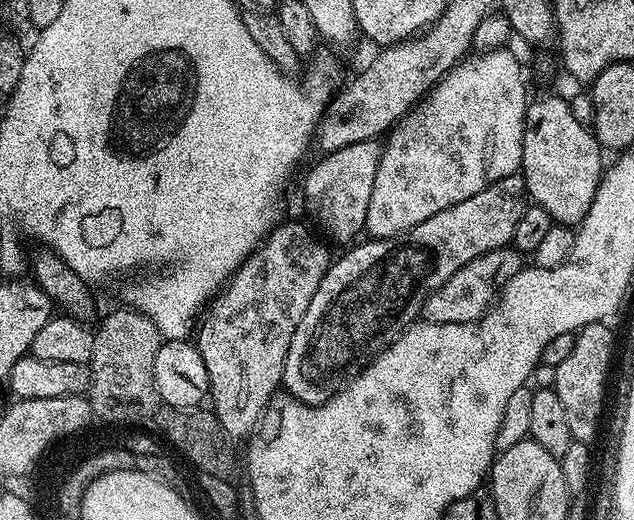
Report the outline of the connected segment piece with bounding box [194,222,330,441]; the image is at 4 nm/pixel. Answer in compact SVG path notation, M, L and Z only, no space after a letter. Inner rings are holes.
M287 222L273 228L264 243L212 297L195 329L194 343L202 354L202 362L206 362L210 407L215 412L225 436L233 441L243 441L255 433L265 410L277 395L276 387L281 387L284 378L290 338L294 338L294 330L298 330L298 322L302 322L302 314L306 314L306 306L310 306L310 298L314 298L314 290L318 290L328 269L329 245L323 239L316 240L317 233L312 228L311 230L304 224Z

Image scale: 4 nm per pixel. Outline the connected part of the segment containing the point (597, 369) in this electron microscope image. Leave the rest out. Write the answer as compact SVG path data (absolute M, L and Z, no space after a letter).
M607 323L588 324L575 333L576 341L570 355L556 368L556 393L566 409L566 422L570 426L573 441L591 445L600 428L600 415L604 412L604 387L608 384L608 367L612 364L612 332Z

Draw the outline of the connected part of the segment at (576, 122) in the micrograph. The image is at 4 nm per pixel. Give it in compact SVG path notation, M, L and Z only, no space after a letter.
M540 96L537 98L529 99L528 108L524 111L524 141L522 142L522 162L520 163L522 169L522 175L524 178L524 185L528 188L528 195L530 197L531 203L535 207L546 210L546 214L550 214L550 218L557 224L566 224L569 226L578 226L586 218L586 214L590 210L590 206L594 202L594 194L598 190L600 185L600 177L606 168L606 160L603 160L602 149L599 142L589 125L584 124L582 121L576 117L576 112L563 100L560 96Z

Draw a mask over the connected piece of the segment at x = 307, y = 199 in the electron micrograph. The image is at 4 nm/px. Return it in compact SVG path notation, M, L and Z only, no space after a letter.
M377 139L351 143L340 150L325 153L309 170L304 180L304 202L319 226L317 229L329 241L348 244L365 229L366 210L369 209L382 148Z

